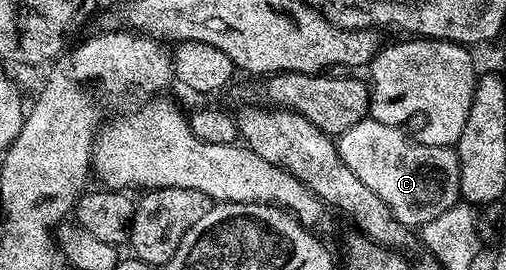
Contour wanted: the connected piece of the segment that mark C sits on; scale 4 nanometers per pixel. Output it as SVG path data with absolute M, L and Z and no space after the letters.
M365 118L339 136L338 147L342 162L354 172L355 177L386 202L386 206L399 223L416 230L421 224L434 222L438 214L446 214L446 210L453 208L461 199L460 159L456 157L455 147L443 148L422 144L415 139L407 140L402 133L400 128Z

